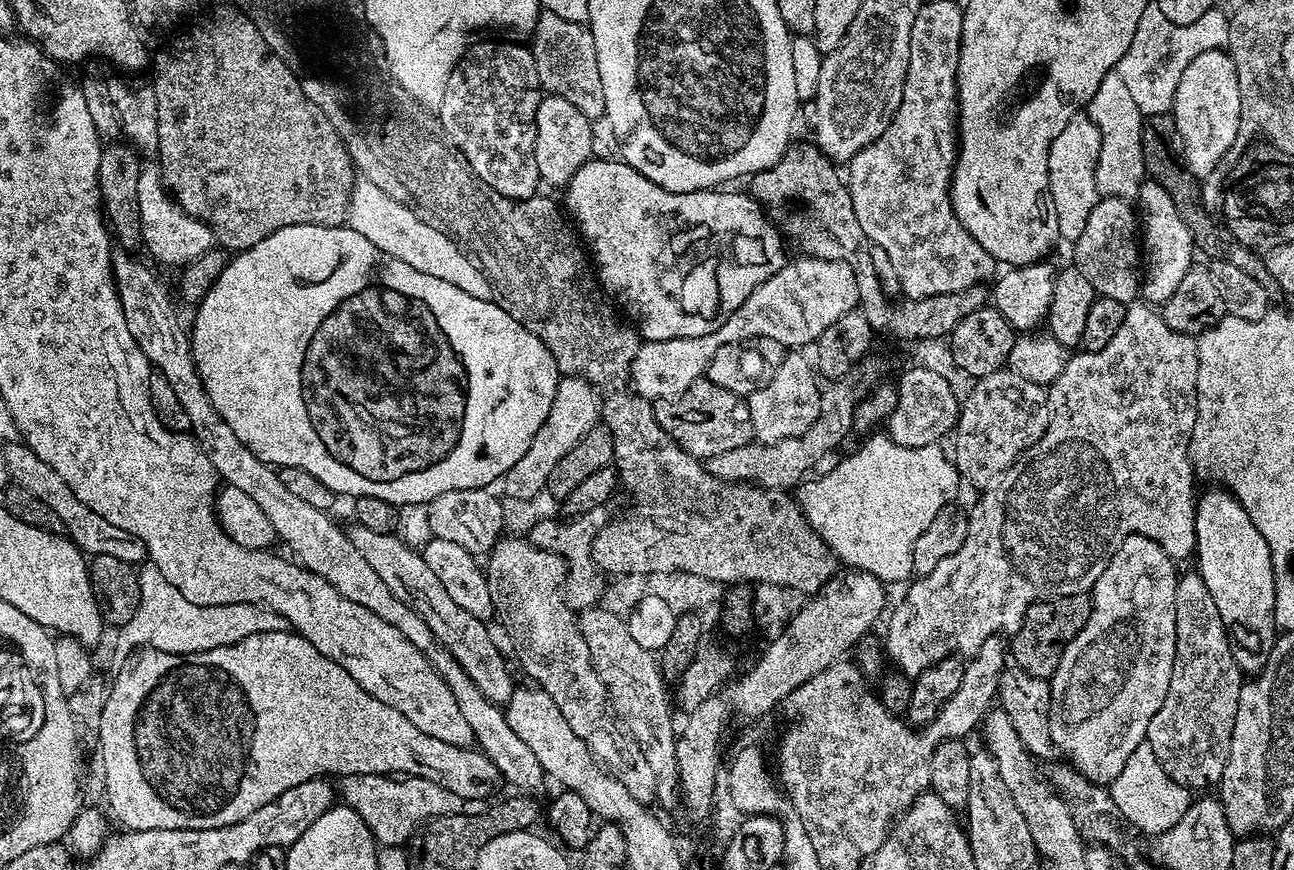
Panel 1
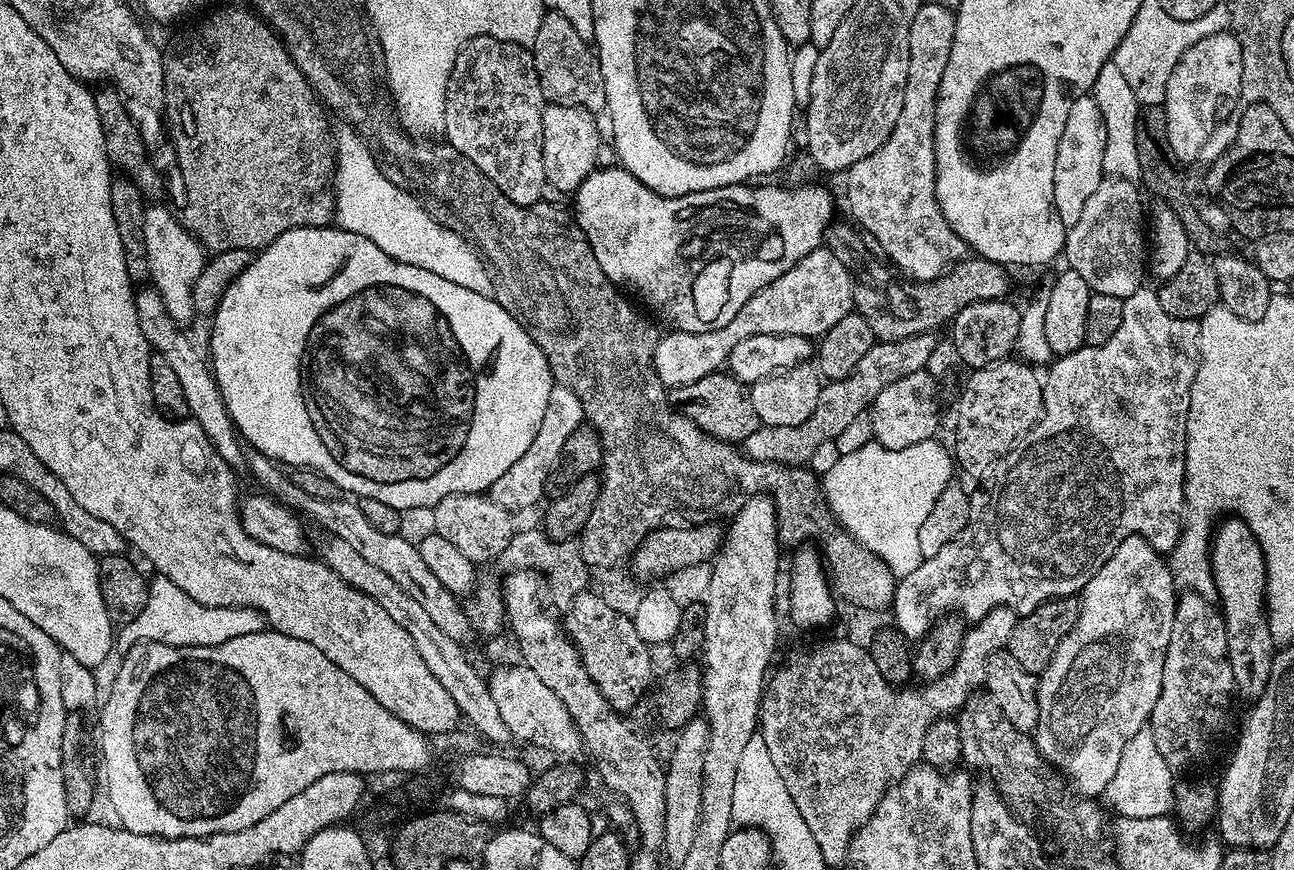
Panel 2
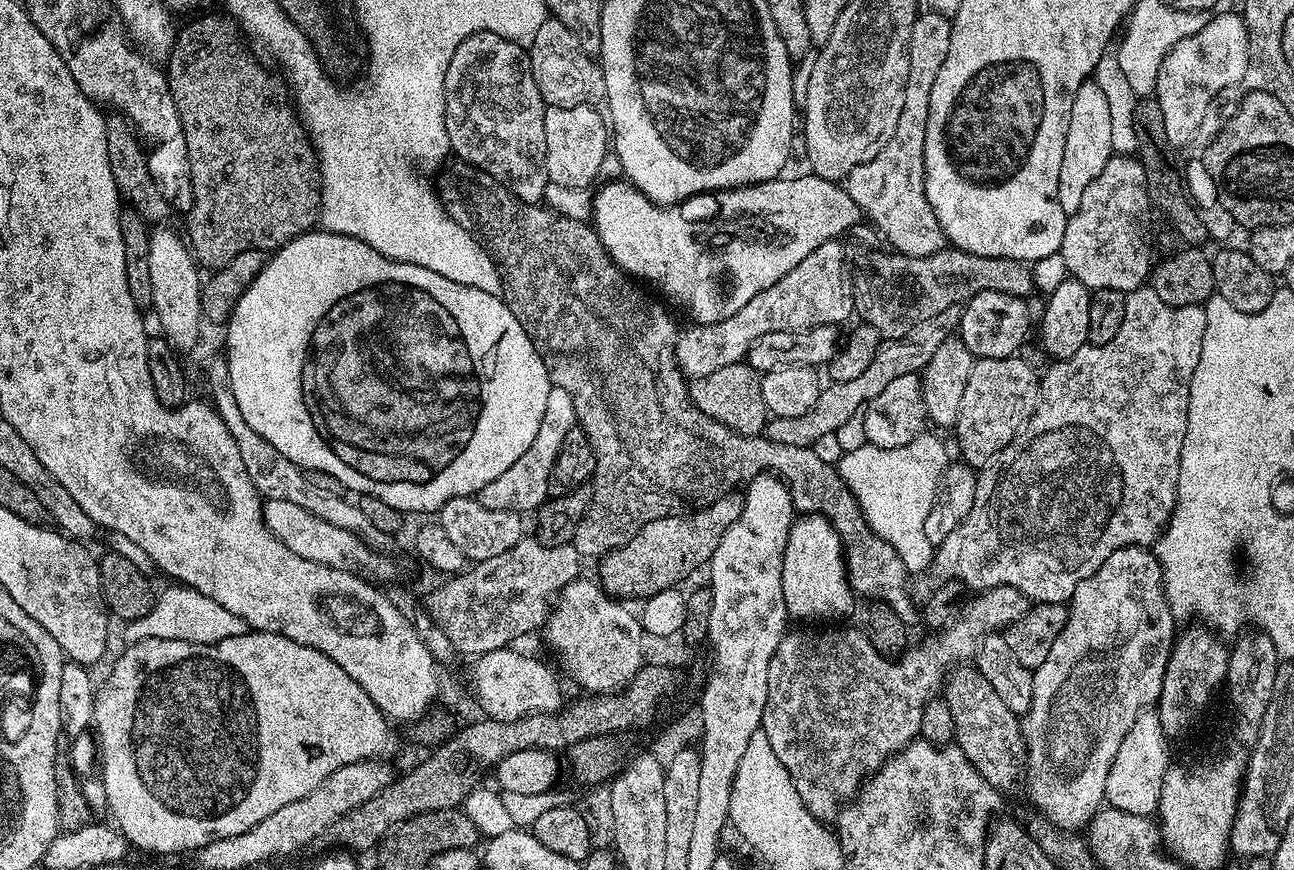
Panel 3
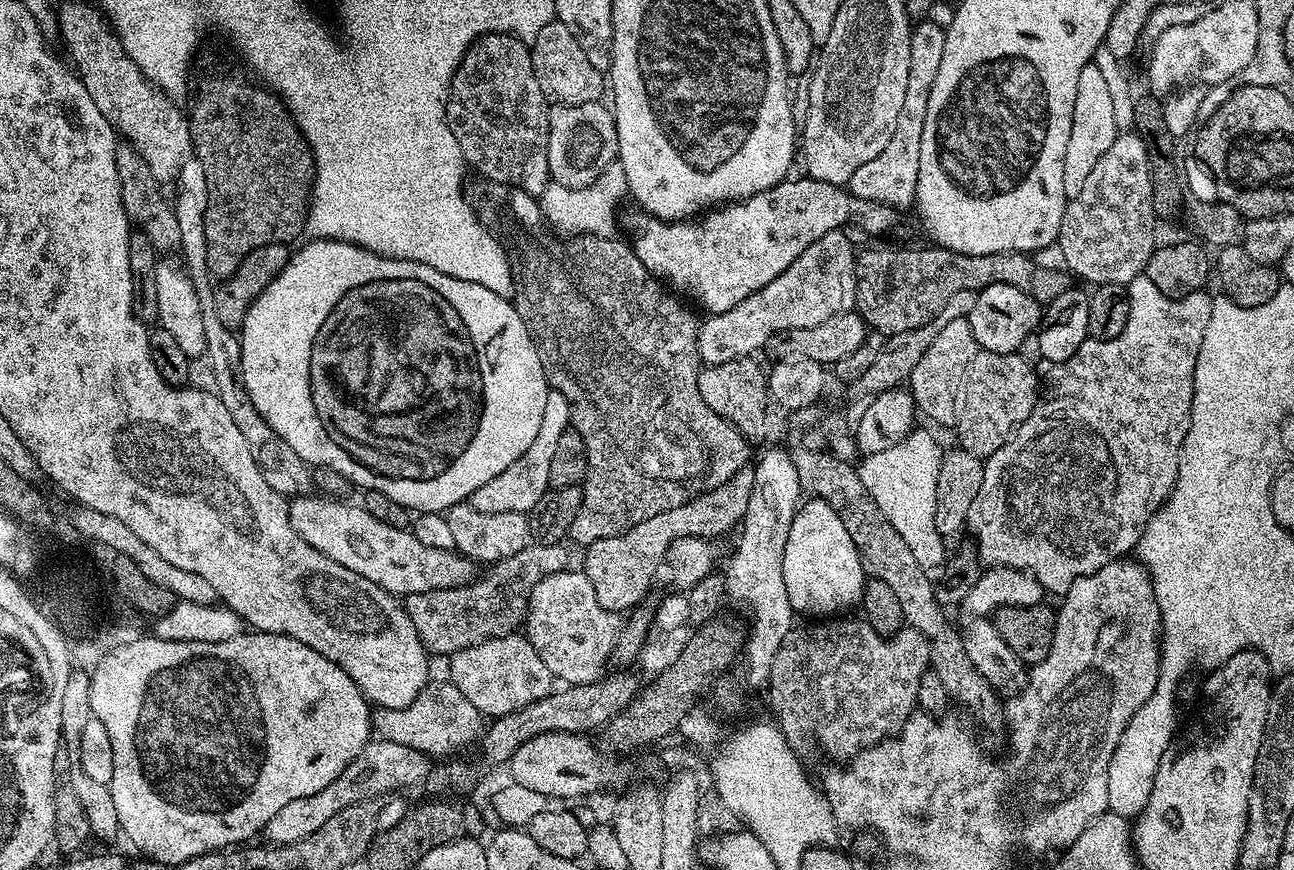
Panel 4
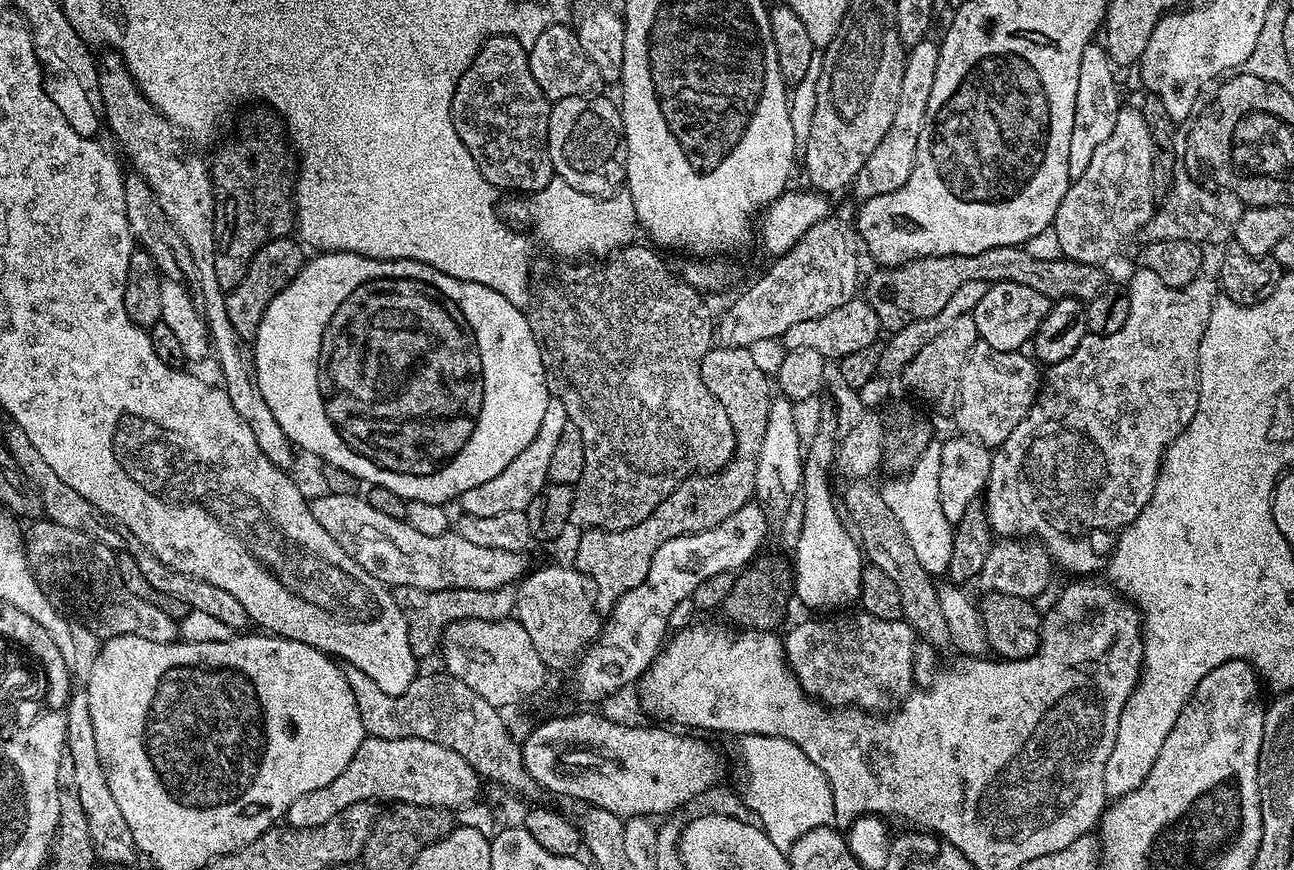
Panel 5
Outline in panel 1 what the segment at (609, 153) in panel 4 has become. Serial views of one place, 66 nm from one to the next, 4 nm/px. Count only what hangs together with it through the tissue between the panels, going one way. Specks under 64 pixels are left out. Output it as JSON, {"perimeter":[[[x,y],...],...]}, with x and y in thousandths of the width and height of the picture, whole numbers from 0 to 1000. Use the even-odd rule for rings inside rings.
{"perimeter":[[[421,109],[414,132],[414,157],[413,159],[413,186],[416,186],[416,200],[421,213],[435,217],[447,200],[453,185],[458,183],[458,139],[447,126],[447,122],[437,117],[437,113]]]}

